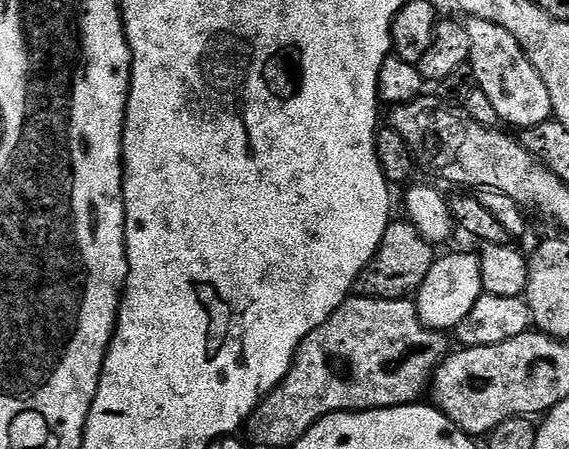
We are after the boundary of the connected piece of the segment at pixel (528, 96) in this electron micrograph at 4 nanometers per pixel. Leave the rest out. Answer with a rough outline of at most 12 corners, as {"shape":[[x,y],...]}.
{"shape":[[471,18],[475,85],[500,123],[552,121],[553,100],[517,36]]}

